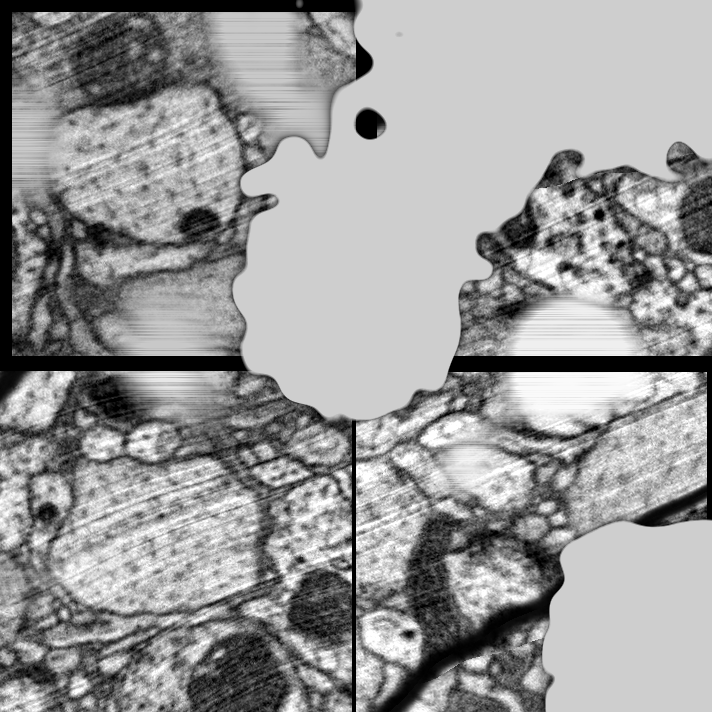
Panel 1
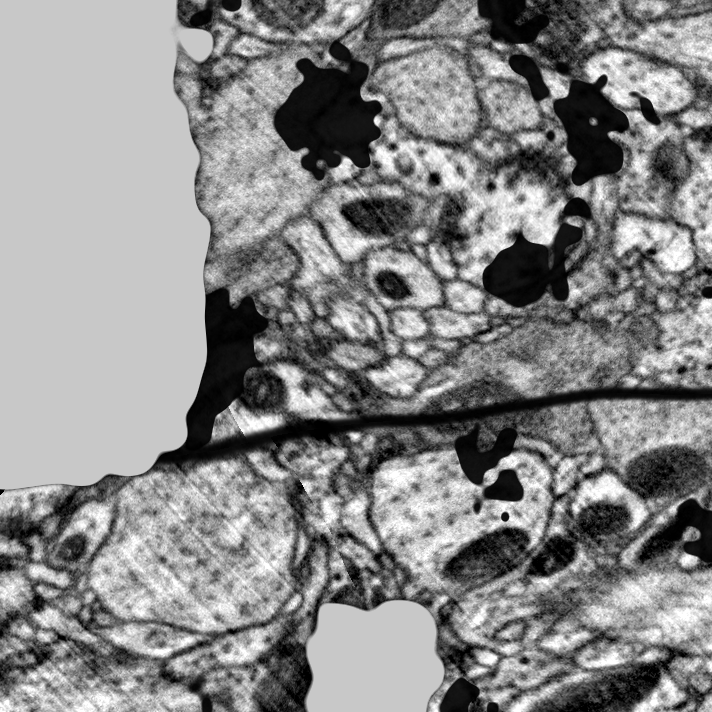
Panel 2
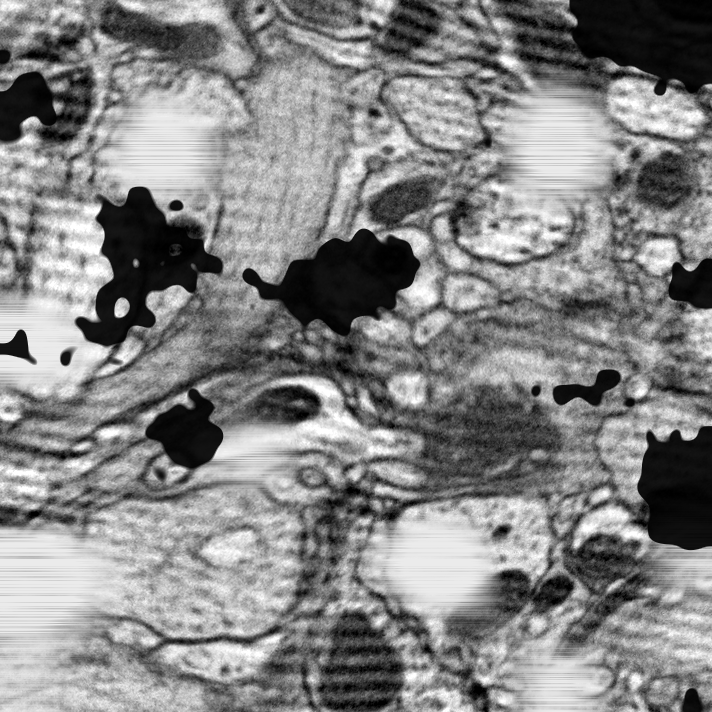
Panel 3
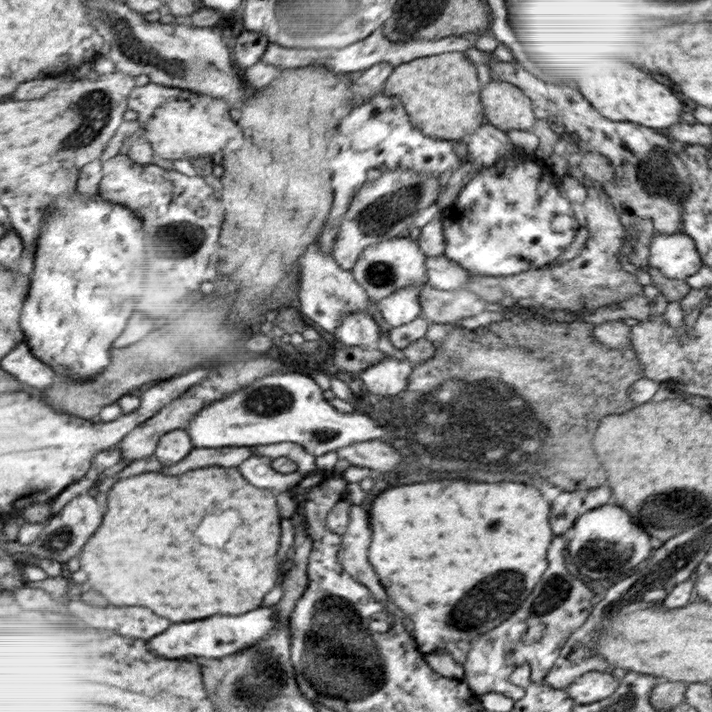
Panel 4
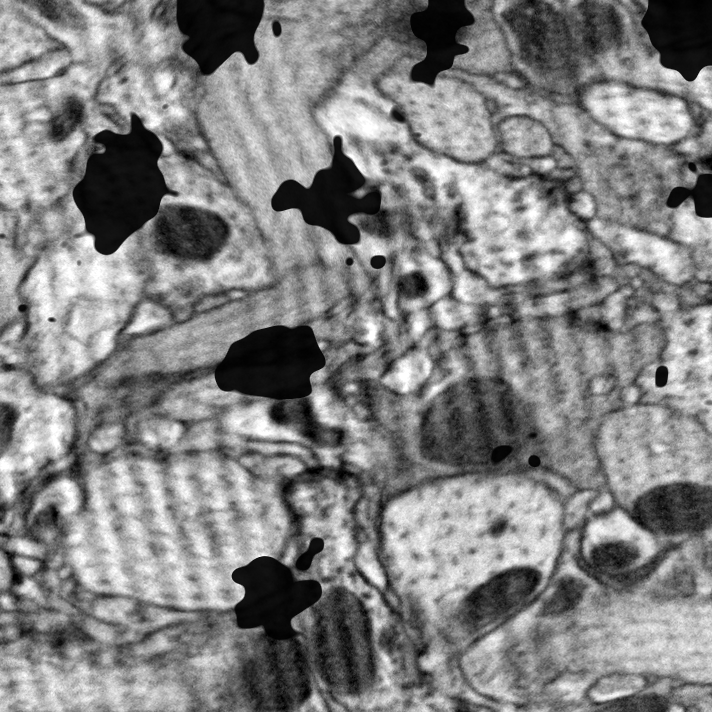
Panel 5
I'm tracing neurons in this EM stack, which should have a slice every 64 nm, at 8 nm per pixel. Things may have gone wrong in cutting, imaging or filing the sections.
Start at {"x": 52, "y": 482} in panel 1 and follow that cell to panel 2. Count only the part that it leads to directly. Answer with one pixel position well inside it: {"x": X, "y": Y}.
{"x": 86, "y": 531}

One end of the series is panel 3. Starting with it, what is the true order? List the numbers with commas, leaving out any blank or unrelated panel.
3, 4, 2, 5, 1

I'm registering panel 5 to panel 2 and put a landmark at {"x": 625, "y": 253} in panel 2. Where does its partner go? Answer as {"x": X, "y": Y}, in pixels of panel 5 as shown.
{"x": 626, "y": 265}

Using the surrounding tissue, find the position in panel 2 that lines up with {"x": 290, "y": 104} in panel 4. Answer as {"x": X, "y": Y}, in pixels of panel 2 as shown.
{"x": 272, "y": 95}

